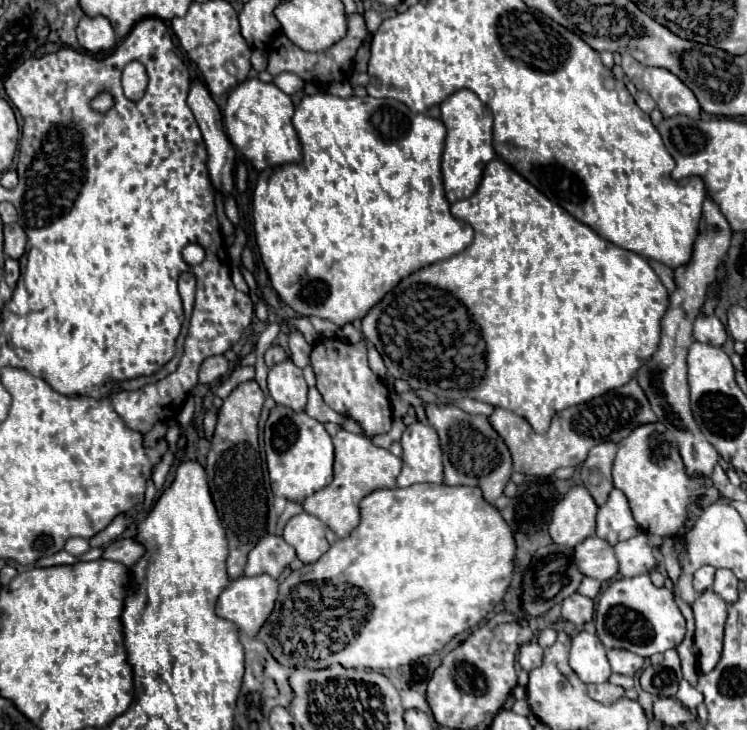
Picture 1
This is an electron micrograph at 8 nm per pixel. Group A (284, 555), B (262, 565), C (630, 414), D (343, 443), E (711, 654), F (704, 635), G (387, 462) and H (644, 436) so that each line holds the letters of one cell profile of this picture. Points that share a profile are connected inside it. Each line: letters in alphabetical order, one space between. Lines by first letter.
A B
C
D G
E F
H

